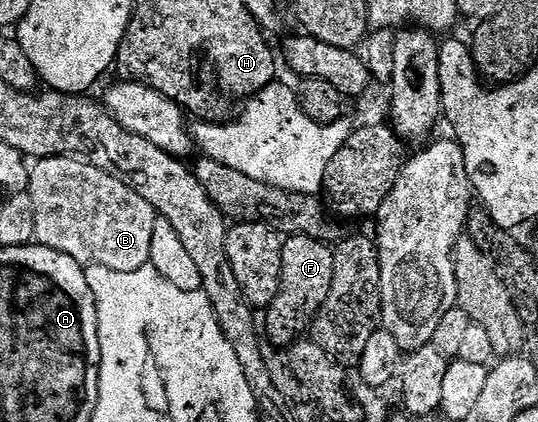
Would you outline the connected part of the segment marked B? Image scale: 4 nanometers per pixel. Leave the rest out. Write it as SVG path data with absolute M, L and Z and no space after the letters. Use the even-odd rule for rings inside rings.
M78 157L40 158L28 174L36 244L69 255L78 265L137 271L151 259L155 208L121 179Z

